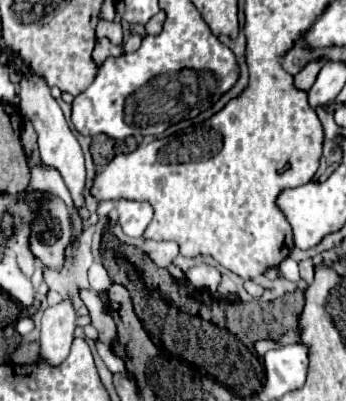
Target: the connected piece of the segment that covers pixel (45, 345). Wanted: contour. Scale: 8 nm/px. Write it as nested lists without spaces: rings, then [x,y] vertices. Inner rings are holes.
[[[63,299],[61,303],[47,307],[41,319],[41,351],[39,357],[49,361],[51,365],[61,363],[69,355],[69,347],[75,331],[75,307],[71,299]]]

